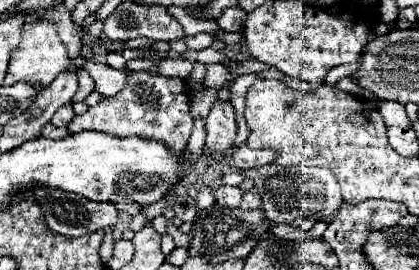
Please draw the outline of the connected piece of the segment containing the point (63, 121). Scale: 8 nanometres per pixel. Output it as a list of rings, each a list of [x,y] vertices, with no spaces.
[[[67,103],[65,107],[59,107],[57,109],[57,113],[53,115],[53,119],[51,119],[51,123],[55,125],[55,127],[67,127],[69,123],[71,123],[71,119],[75,117],[75,113],[73,113],[73,107]]]

